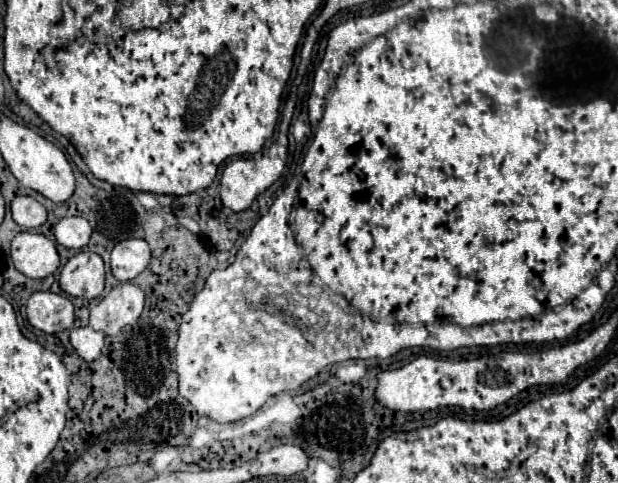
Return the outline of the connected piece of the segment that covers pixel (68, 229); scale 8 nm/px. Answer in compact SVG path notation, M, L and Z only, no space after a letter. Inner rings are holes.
M65 217L53 227L53 235L67 249L83 249L91 237L91 225L85 217Z

